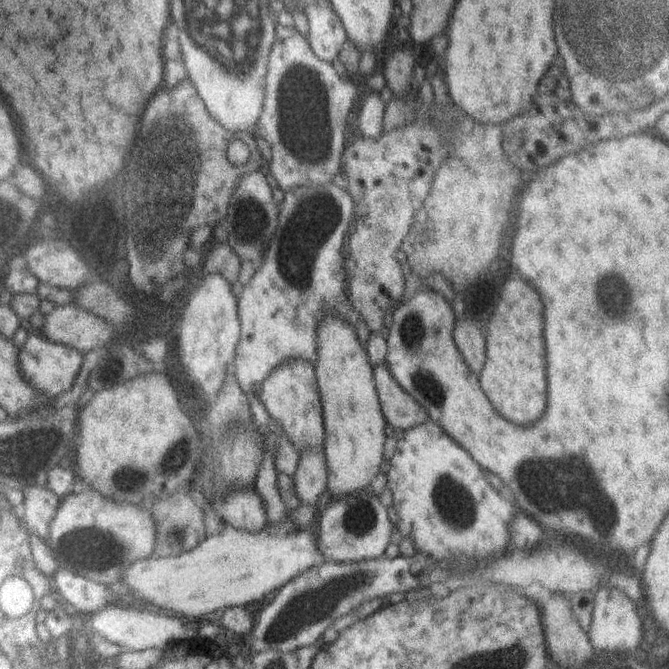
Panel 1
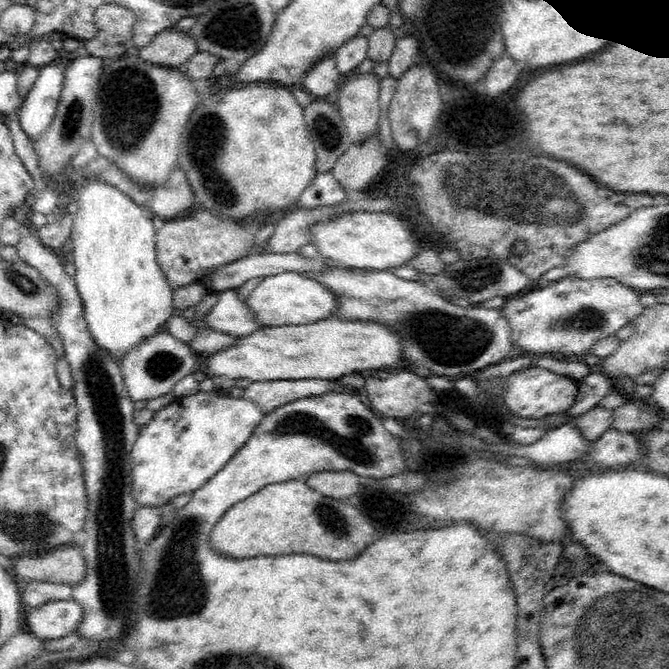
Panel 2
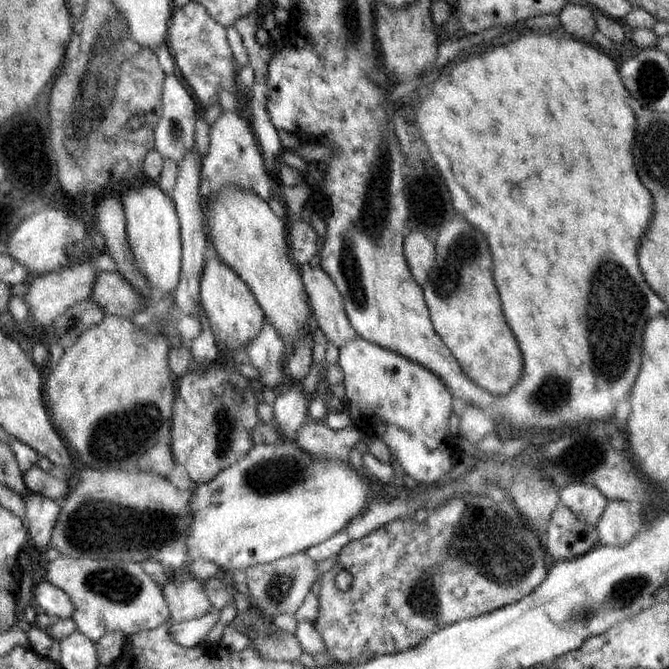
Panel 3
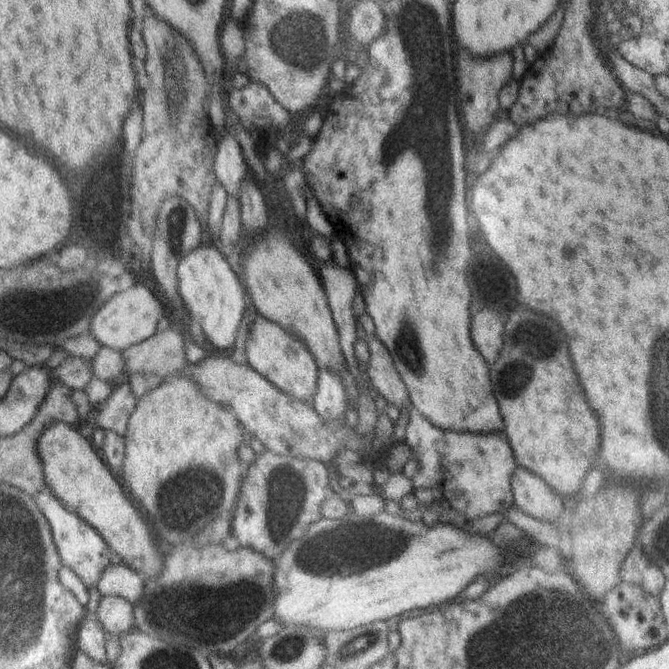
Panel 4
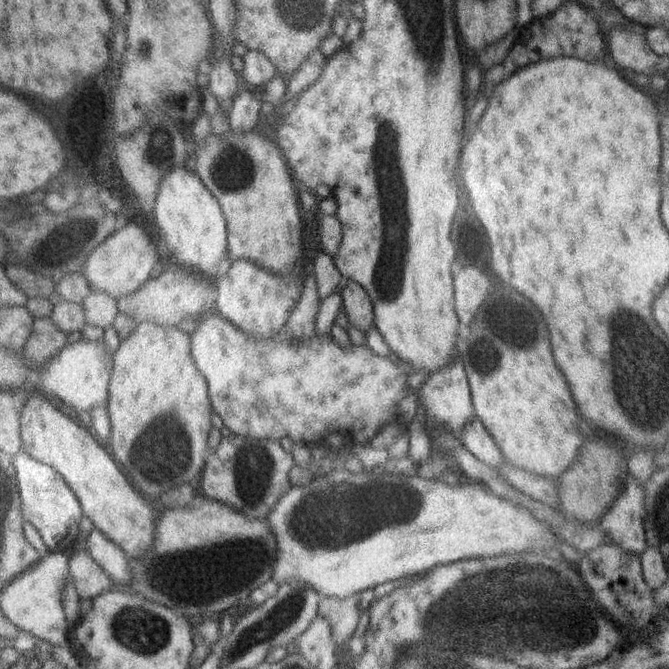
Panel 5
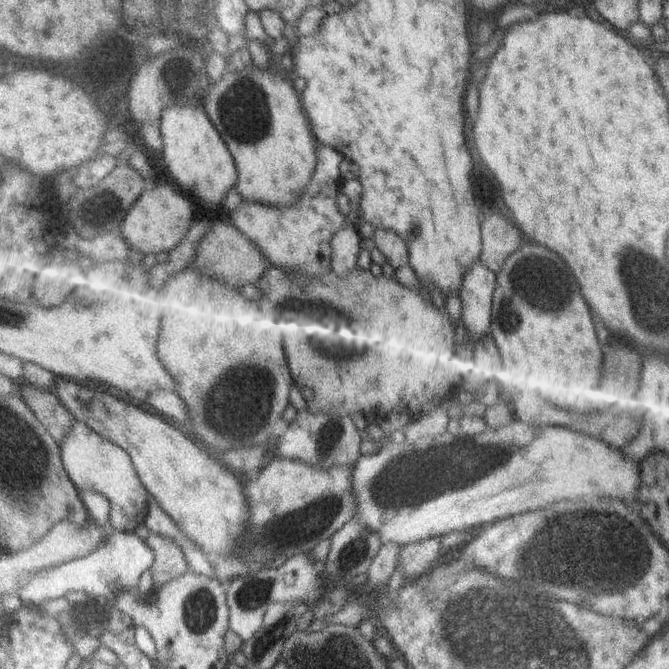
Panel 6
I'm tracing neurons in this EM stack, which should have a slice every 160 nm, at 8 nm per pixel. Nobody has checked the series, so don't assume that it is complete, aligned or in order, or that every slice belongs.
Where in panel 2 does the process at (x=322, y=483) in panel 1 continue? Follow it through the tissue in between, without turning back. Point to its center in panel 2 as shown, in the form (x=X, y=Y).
(x=231, y=316)

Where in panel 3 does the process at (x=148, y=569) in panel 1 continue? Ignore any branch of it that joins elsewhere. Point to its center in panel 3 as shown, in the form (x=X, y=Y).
(x=277, y=502)

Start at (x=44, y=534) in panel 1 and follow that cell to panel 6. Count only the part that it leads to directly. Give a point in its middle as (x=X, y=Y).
(x=170, y=561)

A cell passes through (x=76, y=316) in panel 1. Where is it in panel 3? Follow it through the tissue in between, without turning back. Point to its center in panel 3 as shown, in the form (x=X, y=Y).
(x=48, y=295)

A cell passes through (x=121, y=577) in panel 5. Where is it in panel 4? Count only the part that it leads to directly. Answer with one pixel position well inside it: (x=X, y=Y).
(x=117, y=579)

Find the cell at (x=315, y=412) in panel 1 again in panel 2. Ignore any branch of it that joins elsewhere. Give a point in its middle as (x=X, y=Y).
(x=290, y=298)

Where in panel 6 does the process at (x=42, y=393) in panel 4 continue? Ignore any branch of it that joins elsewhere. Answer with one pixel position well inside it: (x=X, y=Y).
(x=54, y=290)

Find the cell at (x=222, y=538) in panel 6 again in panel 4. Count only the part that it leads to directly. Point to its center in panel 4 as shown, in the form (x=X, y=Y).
(x=72, y=471)

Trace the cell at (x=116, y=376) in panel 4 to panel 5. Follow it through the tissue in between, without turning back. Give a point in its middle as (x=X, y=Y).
(x=100, y=310)

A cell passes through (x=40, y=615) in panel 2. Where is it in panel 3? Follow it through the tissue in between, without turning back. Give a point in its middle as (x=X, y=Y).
(x=585, y=501)

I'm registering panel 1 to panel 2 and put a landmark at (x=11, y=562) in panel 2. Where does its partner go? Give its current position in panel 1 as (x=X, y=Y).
(x=562, y=651)

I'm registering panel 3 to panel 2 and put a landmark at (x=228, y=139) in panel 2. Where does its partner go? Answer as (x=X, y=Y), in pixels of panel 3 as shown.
(x=96, y=431)

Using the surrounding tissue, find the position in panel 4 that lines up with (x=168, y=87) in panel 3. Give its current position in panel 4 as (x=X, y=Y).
(x=227, y=174)

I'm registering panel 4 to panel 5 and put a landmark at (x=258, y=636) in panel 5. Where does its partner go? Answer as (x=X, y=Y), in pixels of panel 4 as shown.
(x=282, y=660)

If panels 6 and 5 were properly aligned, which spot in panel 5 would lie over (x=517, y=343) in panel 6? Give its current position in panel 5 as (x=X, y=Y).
(x=497, y=390)

